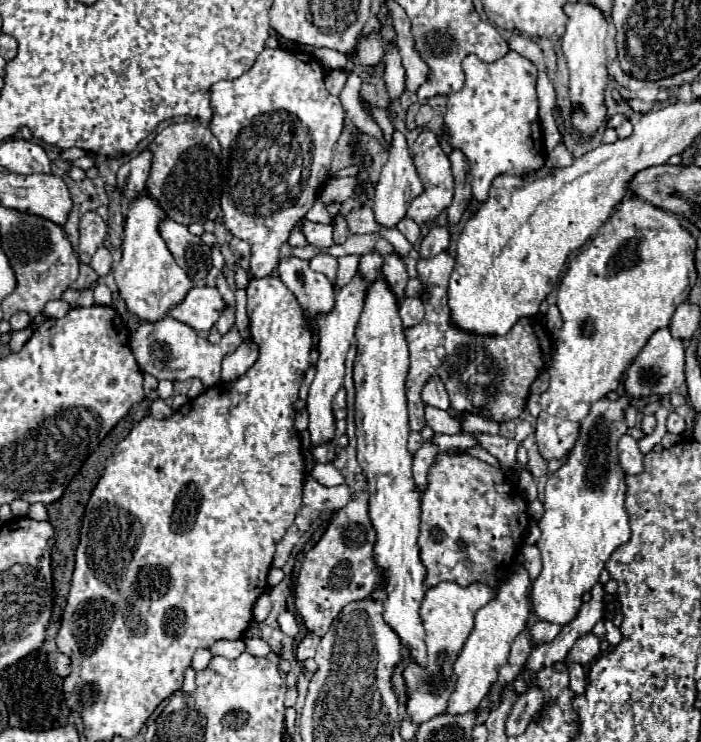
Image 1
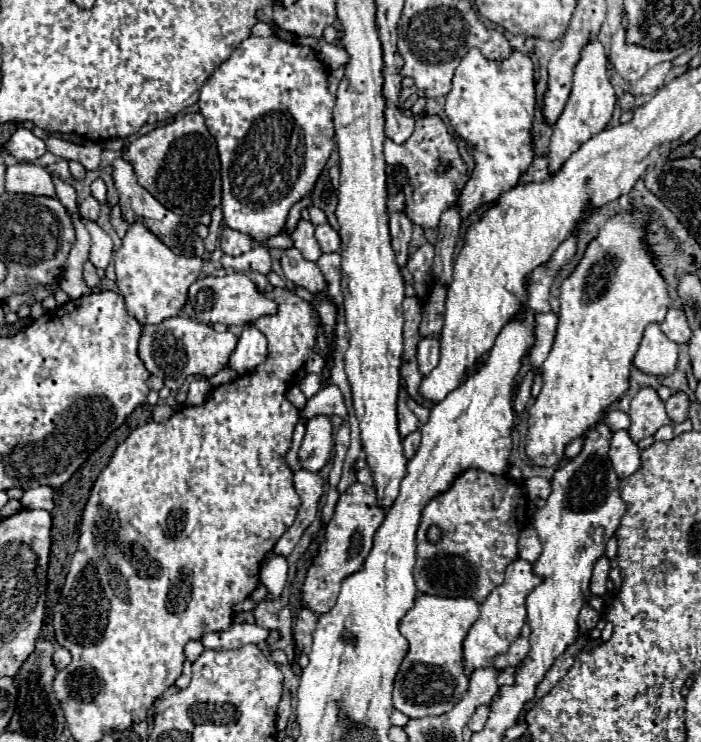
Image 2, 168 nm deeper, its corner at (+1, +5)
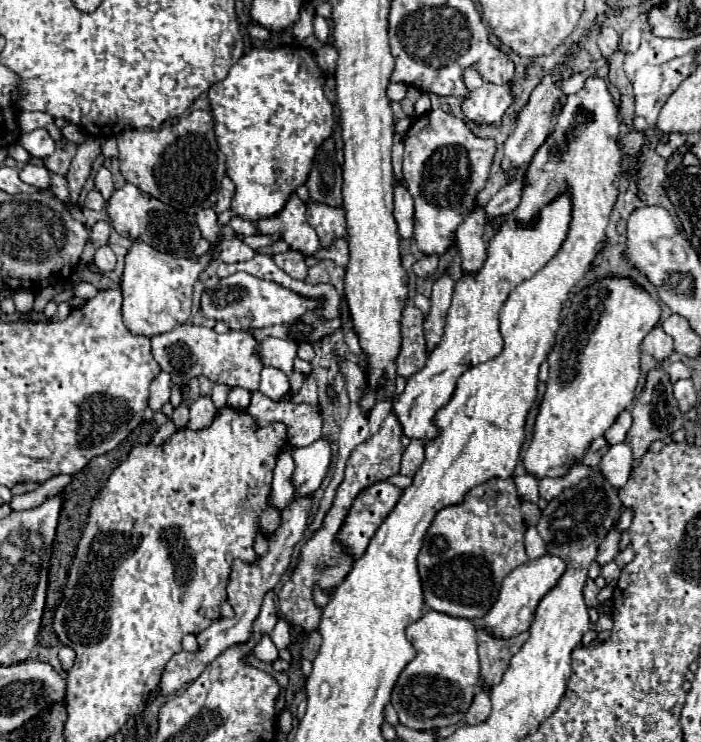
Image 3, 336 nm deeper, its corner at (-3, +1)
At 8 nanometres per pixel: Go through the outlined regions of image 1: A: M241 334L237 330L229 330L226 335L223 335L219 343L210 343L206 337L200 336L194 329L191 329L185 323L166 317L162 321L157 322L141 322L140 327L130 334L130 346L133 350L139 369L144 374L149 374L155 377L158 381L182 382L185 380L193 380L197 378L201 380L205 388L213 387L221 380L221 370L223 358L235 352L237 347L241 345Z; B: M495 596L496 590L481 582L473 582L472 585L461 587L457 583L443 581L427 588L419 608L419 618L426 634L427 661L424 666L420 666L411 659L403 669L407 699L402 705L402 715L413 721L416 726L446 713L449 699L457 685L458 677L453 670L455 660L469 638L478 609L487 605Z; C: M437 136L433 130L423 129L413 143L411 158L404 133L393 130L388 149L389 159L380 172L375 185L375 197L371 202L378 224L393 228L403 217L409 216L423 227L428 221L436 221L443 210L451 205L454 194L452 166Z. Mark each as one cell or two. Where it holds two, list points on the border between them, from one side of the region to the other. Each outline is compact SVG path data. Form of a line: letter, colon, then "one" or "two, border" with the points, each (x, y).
A: one
B: one
C: two, border (412, 158), (422, 183), (422, 190), (410, 202), (406, 215)

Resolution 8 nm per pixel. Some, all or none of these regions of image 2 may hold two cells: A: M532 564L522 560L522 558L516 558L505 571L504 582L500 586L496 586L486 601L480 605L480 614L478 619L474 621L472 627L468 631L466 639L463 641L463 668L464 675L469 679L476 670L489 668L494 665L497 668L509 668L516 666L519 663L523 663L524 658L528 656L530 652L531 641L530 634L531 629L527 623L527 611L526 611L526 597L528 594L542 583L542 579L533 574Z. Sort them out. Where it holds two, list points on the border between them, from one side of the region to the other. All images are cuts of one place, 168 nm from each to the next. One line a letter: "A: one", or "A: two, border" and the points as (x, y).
A: two, border (526, 623), (510, 643), (509, 648), (493, 659), (493, 664)

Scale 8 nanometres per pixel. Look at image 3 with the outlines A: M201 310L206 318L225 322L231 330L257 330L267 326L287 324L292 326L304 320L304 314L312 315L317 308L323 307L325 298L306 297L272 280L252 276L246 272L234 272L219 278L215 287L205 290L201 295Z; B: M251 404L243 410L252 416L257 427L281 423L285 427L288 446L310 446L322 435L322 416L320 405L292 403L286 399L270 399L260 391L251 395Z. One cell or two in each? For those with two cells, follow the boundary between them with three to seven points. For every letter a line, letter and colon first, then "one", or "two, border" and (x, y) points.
A: one
B: one

